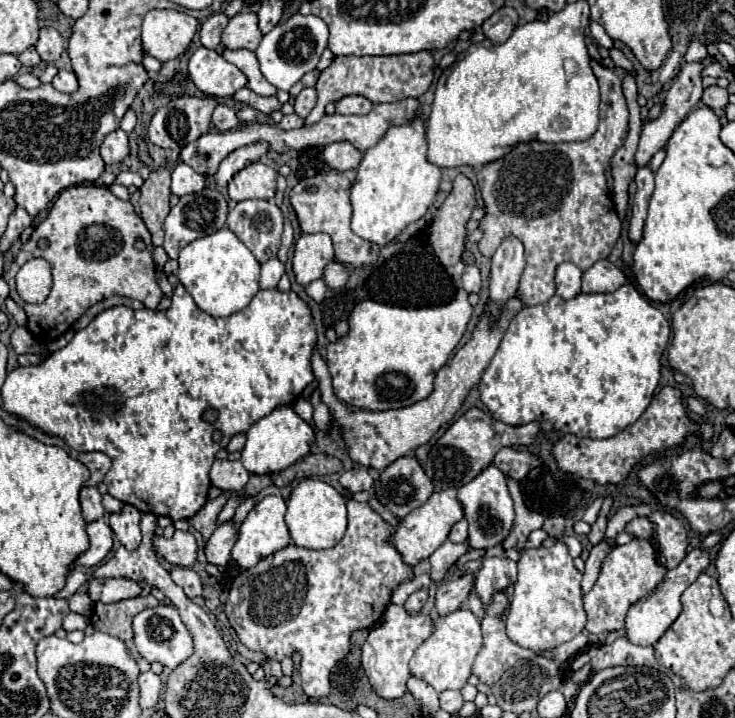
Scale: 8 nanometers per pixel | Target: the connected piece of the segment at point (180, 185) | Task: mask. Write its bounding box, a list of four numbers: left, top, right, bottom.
[172,162,206,196]

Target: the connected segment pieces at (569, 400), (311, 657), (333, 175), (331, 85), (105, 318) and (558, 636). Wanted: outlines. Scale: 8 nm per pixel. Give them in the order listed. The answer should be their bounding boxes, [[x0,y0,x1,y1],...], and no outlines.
[[478,284,670,438],[224,500,414,700],[290,172,380,266],[306,50,434,124],[2,284,318,522],[506,540,586,652]]

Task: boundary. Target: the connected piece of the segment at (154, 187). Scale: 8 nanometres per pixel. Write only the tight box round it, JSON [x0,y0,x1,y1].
[140,168,170,244]

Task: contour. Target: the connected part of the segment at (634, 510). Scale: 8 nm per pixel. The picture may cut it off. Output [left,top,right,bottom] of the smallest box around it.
[606,504,652,538]

